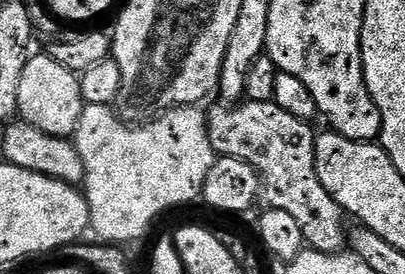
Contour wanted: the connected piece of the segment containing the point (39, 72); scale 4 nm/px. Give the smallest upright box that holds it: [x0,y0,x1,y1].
[18,53,85,138]

